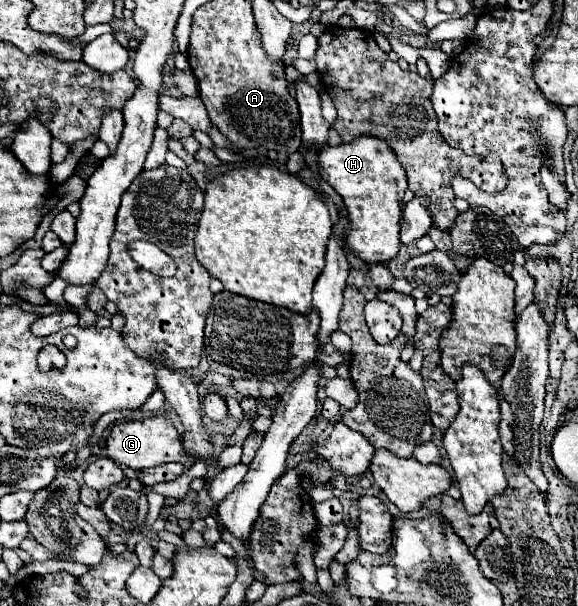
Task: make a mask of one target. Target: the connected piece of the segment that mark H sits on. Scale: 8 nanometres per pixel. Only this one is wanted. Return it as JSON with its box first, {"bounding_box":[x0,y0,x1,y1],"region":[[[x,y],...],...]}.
{"bounding_box":[319,136,407,264],"region":[[[371,136],[349,144],[325,146],[319,150],[319,174],[343,198],[349,212],[349,232],[345,246],[367,264],[385,264],[399,252],[401,200],[407,190],[407,176],[391,148]]]}

